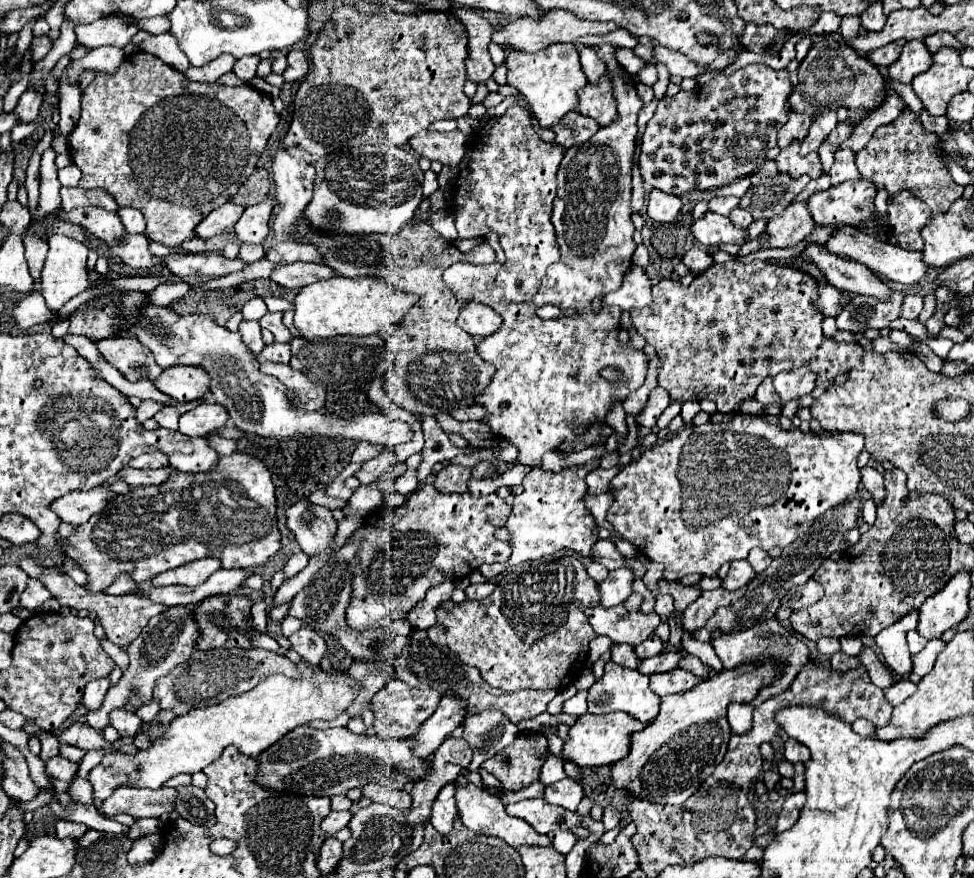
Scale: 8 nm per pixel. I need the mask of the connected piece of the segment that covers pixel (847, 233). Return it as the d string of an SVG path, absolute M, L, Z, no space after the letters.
M842 227L838 229L830 239L828 239L828 251L830 253L842 253L842 255L848 255L850 259L856 259L858 263L866 265L868 269L872 271L878 271L882 275L886 275L890 281L894 283L902 283L902 285L914 285L918 283L928 267L924 265L922 261L922 253L920 251L906 251L902 247L894 247L892 243L884 243L864 231L858 231L854 227Z

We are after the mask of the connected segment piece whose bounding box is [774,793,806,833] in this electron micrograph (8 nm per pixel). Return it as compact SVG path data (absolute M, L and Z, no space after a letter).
M792 793L790 799L784 801L782 811L778 815L778 821L776 821L776 827L774 827L776 833L788 831L798 821L798 815L800 815L800 809L802 809L804 801L806 801L806 795L804 793Z

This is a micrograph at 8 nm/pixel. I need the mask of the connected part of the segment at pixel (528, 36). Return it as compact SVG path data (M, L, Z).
M552 9L546 11L546 15L540 21L534 21L530 17L522 17L522 19L514 19L512 23L504 25L500 31L494 31L492 41L496 45L508 45L510 49L516 51L526 51L526 49L544 49L552 43L574 43L578 37L582 35L604 35L608 31L616 31L618 25L616 23L600 23L600 21L582 21L578 19L574 13L570 11L562 11L562 9Z

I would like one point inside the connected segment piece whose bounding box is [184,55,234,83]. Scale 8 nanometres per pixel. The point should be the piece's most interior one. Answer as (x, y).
(212, 71)

